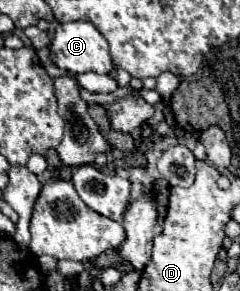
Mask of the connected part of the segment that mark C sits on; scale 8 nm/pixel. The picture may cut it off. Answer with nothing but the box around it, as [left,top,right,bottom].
[50,21,114,73]

